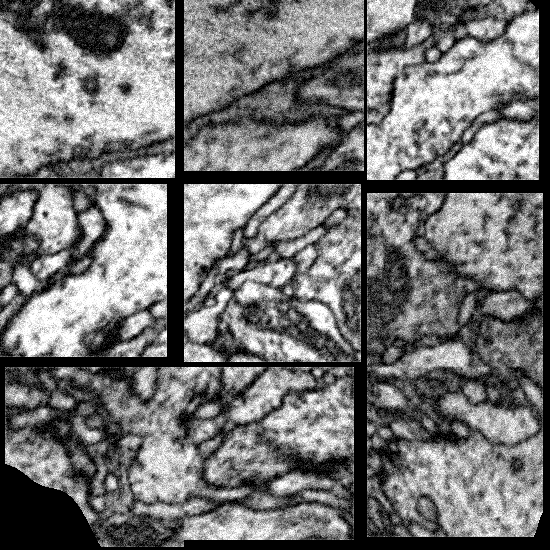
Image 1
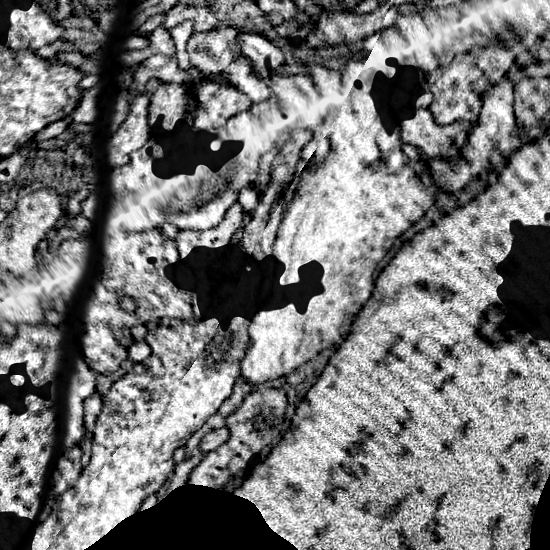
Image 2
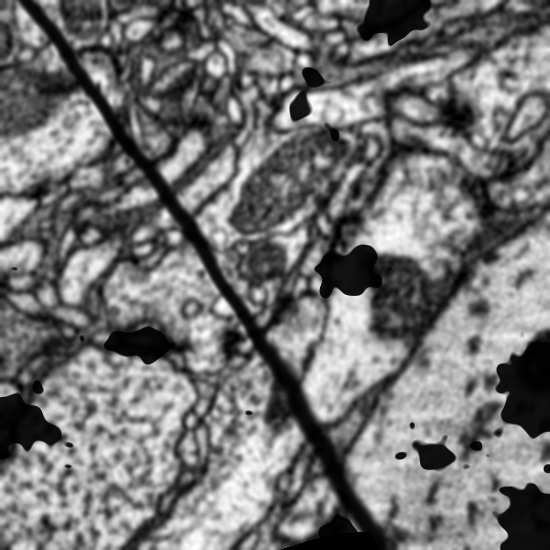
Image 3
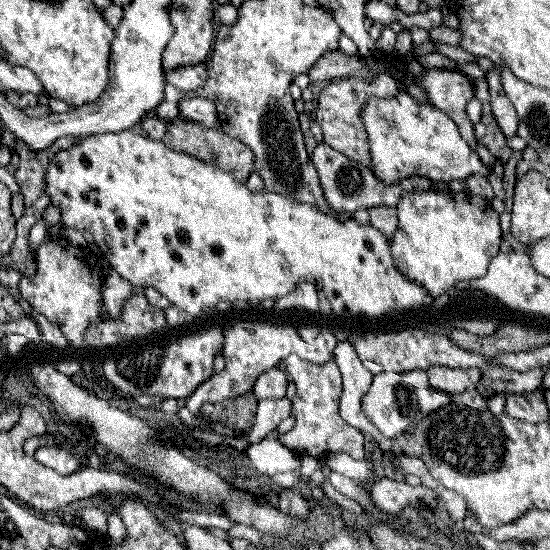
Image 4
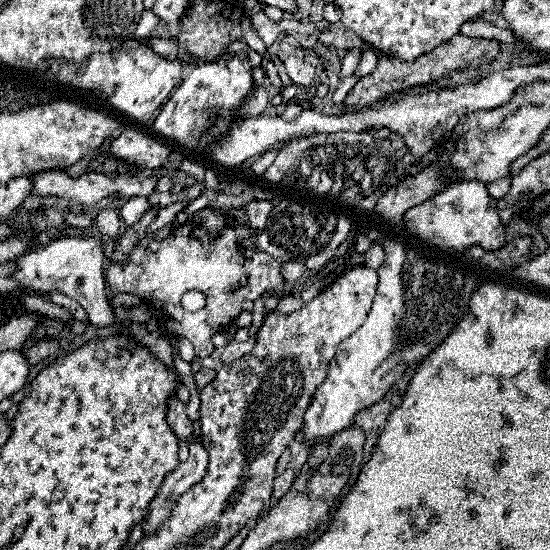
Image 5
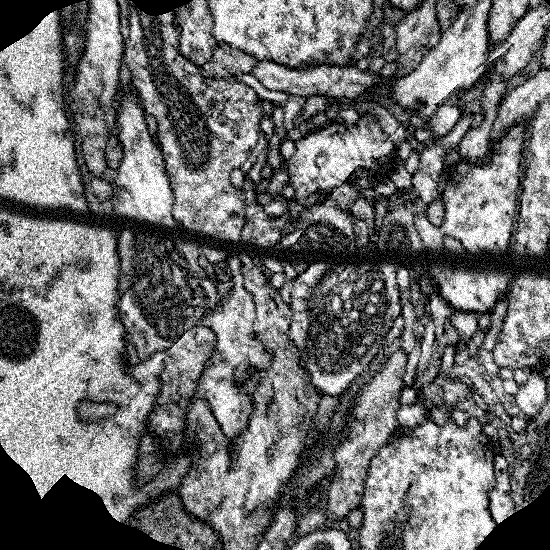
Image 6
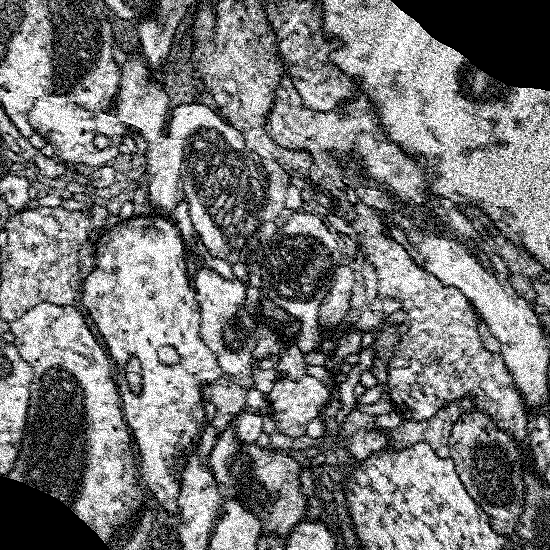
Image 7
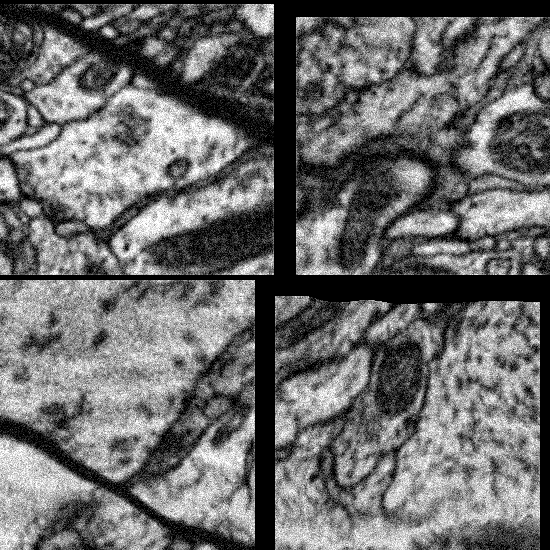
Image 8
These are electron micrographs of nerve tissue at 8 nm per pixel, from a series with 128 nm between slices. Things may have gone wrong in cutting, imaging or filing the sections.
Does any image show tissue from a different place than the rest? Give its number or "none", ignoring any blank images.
4

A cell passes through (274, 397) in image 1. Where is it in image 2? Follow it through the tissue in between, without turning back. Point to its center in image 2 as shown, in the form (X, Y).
(133, 134)

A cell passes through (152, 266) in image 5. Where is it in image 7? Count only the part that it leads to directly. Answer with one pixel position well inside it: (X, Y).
(304, 398)

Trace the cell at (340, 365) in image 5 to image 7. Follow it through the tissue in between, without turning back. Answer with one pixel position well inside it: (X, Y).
(351, 156)

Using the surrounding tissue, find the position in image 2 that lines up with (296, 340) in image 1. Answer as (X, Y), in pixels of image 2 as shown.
(122, 194)

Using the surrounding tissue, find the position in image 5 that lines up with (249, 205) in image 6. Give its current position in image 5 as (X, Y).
(281, 319)

